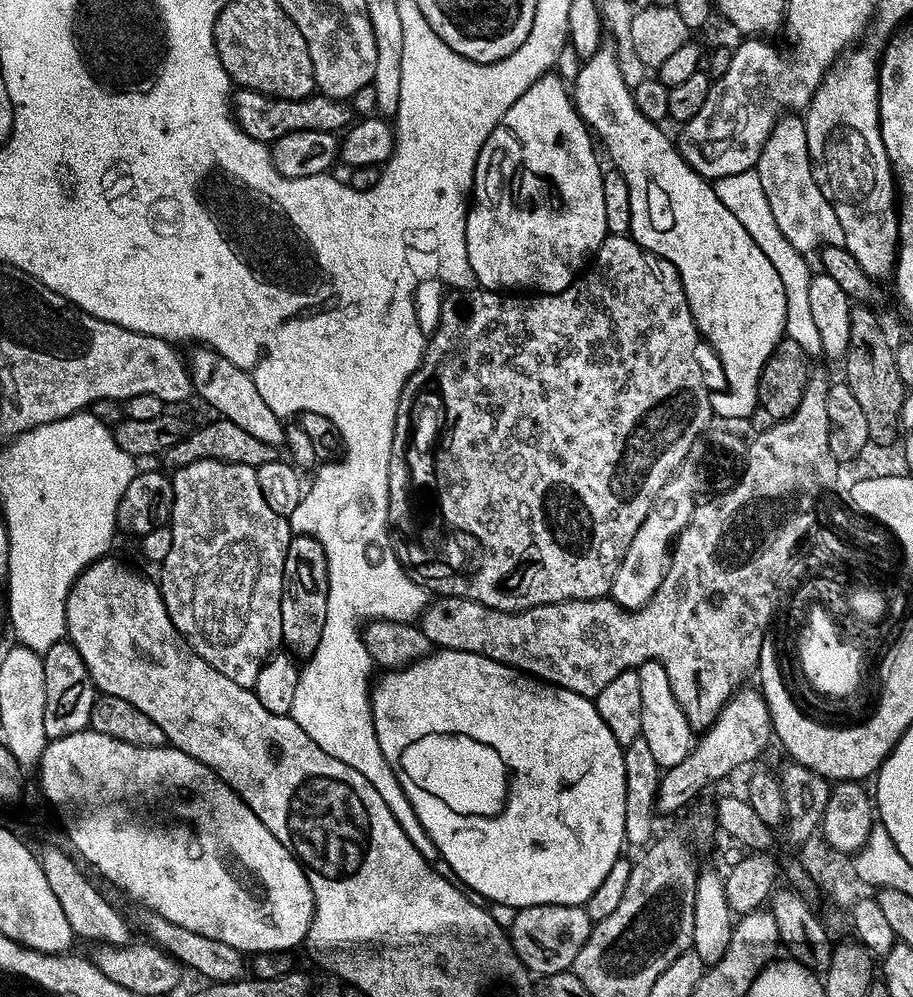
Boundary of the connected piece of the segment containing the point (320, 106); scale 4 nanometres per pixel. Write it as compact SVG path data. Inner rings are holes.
M237 87L231 93L230 111L243 132L267 145L286 134L294 134L294 130L339 133L347 129L354 120L354 113L345 101L329 96L313 94L304 100L277 100L274 96L264 96L261 92L242 87Z

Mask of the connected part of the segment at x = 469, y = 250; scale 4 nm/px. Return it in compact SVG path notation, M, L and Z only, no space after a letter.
M559 75L540 76L538 82L534 82L530 86L530 90L526 90L526 94L522 94L522 98L518 98L518 102L514 102L514 106L510 106L510 110L506 110L506 114L502 114L498 126L494 126L490 138L486 138L486 142L478 154L476 178L472 182L472 195L466 222L466 254L470 258L470 270L474 270L479 287L493 290L535 290L537 293L547 294L561 292L572 284L581 269L595 257L604 237L609 235L606 226L606 206L602 199L604 172L602 167L600 168L600 160L596 157L595 151L597 152L594 147L594 137L588 125L578 114L570 95L569 85Z

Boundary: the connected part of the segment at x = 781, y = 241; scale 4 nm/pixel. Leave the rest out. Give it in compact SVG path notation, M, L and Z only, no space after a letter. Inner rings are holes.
M753 170L724 176L714 184L718 198L742 226L746 226L746 234L758 242L762 254L774 262L774 270L778 270L778 278L782 278L782 286L786 290L786 322L784 331L787 339L798 342L802 350L809 358L819 357L822 353L822 339L818 332L817 324L813 321L813 314L809 305L809 290L812 276L808 272L808 264L801 253L796 252L794 246L783 237L782 231L775 225L773 211L770 210L770 203L766 202L766 190L762 190L762 178Z

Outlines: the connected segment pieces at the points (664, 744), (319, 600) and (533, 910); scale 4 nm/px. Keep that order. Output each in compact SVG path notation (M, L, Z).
M648 660L635 671L638 674L638 687L642 690L642 716L640 718L642 744L644 740L645 746L648 747L645 748L647 755L654 758L654 762L661 770L678 766L678 762L682 762L682 758L686 758L694 747L694 729L690 726L682 706L678 706L678 698L674 698L674 690L670 690L670 678L666 676L666 670L659 662Z
M293 535L286 550L282 582L282 644L293 657L311 658L314 650L318 650L318 642L322 642L322 626L326 626L328 599L328 563L322 542L318 542L315 536Z
M535 904L532 907L517 909L513 916L512 924L508 926L509 940L519 960L526 965L529 972L539 977L569 971L574 958L588 941L589 934L592 933L594 927L594 922L589 918L587 909L581 905Z

